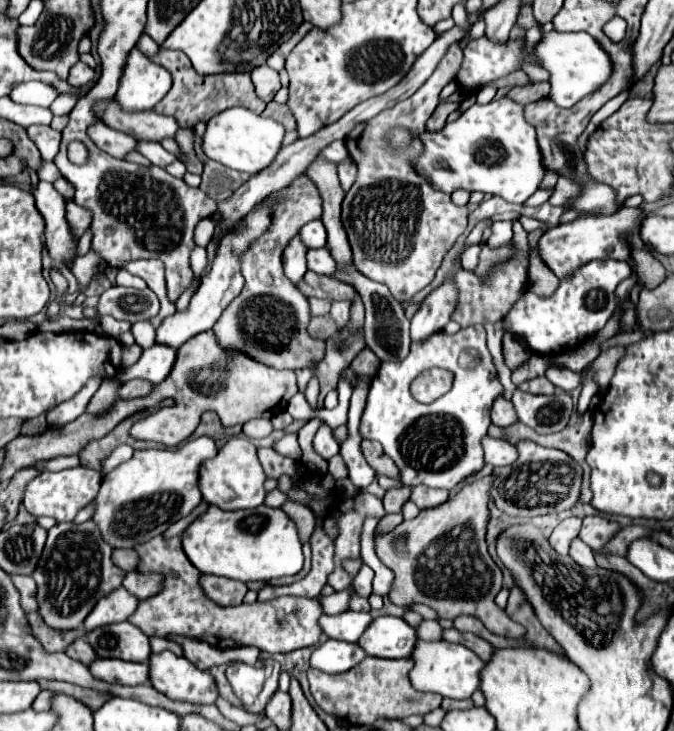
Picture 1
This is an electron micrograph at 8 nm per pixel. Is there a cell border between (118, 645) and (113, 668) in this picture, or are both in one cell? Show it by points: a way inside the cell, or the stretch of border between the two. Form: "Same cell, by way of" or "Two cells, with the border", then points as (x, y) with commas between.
Two cells, with the border (96, 658), (117, 658), (123, 661), (132, 661), (139, 663), (147, 662)

